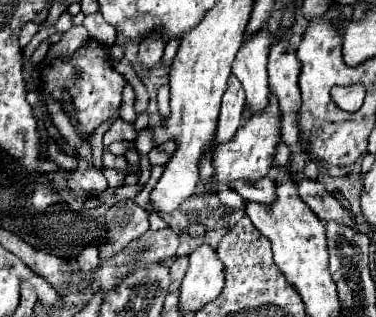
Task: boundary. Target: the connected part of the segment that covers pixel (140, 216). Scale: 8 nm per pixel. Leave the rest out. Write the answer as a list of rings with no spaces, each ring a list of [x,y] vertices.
[[[126,199],[118,205],[110,207],[106,213],[106,229],[108,229],[108,241],[100,245],[100,259],[108,261],[114,255],[118,255],[130,241],[138,239],[150,229],[148,223],[148,211],[138,207],[134,201]]]

